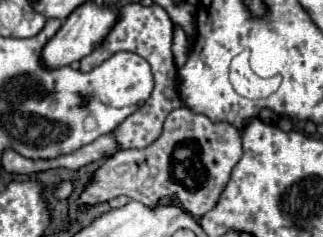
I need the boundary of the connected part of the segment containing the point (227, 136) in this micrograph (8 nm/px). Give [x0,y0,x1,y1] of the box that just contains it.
[78,108,242,220]

